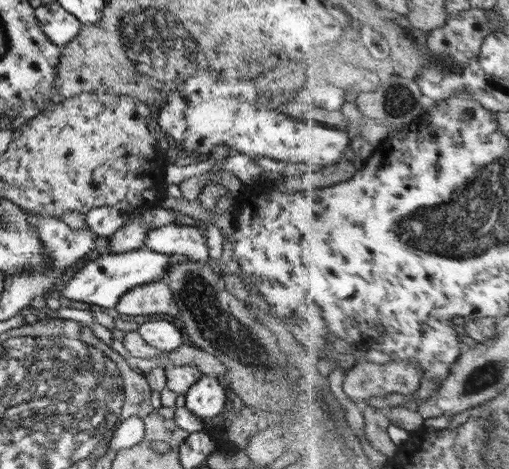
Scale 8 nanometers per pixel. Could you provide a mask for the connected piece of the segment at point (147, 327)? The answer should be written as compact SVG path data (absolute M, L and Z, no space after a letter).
M166 317L160 320L146 321L139 325L137 331L146 340L147 344L164 352L174 351L183 345L180 324Z

